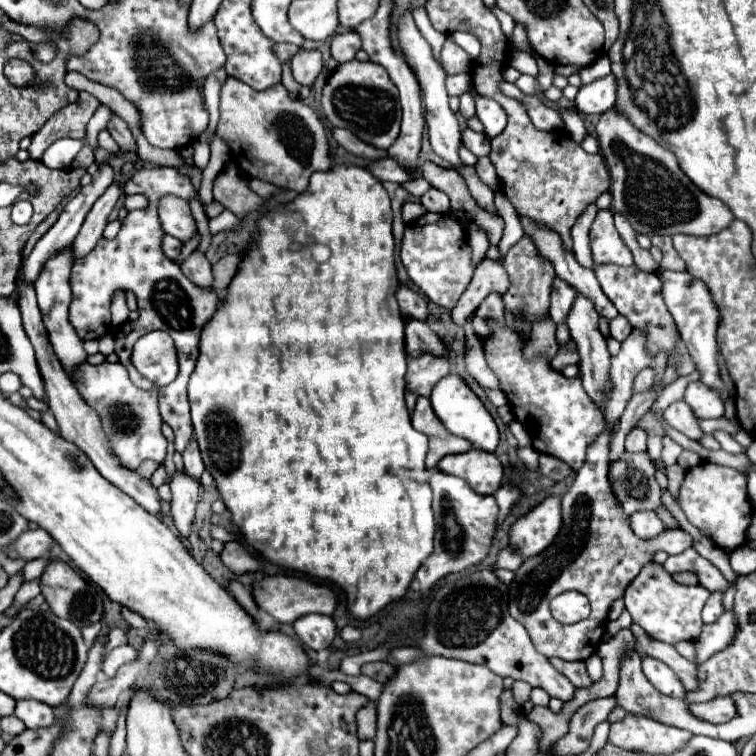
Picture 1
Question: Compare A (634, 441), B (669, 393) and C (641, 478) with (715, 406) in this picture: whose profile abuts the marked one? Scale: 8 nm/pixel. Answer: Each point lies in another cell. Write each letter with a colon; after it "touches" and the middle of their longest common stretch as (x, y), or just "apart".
A: apart
B: touches (687, 385)
C: apart

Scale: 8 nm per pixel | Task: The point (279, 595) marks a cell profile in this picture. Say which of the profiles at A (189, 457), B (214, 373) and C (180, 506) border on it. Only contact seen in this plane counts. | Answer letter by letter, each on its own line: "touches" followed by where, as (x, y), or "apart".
A: apart
B: touches (314, 580)
C: apart

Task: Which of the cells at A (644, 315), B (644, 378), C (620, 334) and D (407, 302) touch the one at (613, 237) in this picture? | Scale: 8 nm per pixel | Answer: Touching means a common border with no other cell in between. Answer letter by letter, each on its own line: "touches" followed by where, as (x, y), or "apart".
A: touches (614, 264)
B: apart
C: apart
D: apart

